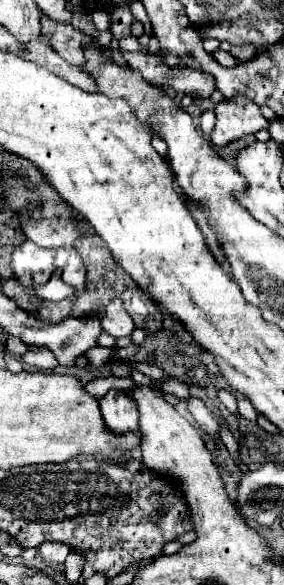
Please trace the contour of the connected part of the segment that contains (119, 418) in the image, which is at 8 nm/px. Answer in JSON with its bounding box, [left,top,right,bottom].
[100,389,138,435]

